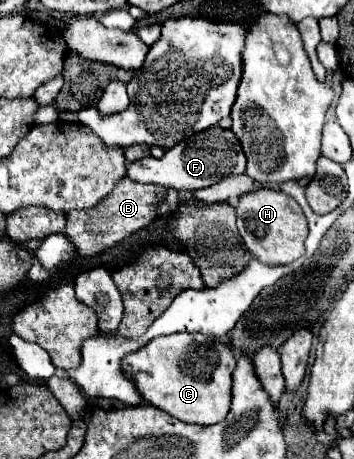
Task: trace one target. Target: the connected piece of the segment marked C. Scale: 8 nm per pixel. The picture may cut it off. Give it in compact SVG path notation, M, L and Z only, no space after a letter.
M173 334L151 340L139 352L123 358L123 370L137 382L145 400L191 424L223 422L231 408L231 384L235 354L225 338L213 340L201 334Z

